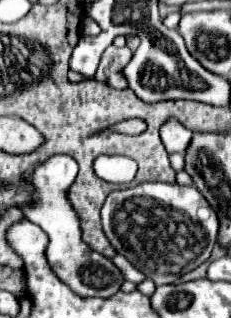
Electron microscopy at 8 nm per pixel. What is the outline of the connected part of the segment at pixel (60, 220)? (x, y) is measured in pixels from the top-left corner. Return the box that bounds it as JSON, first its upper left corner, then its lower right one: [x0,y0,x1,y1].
[25,154,123,298]

